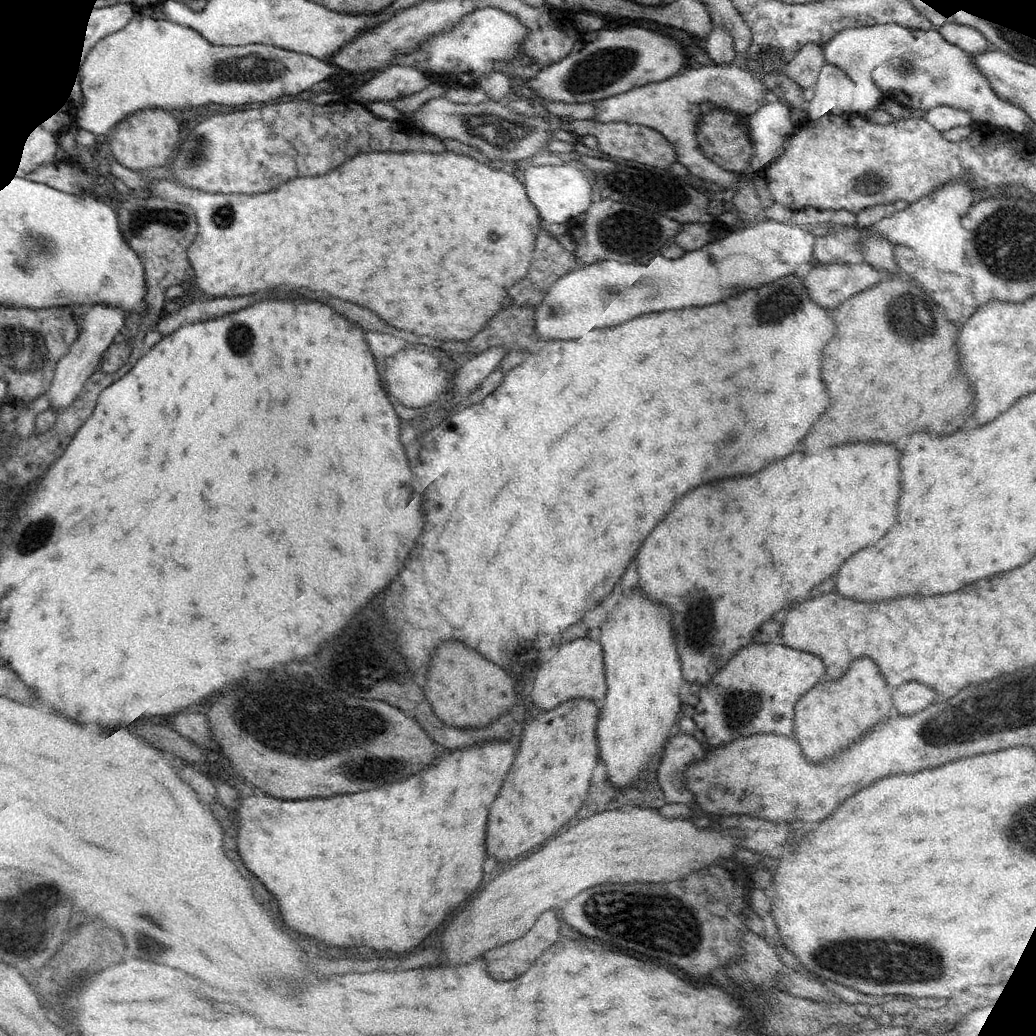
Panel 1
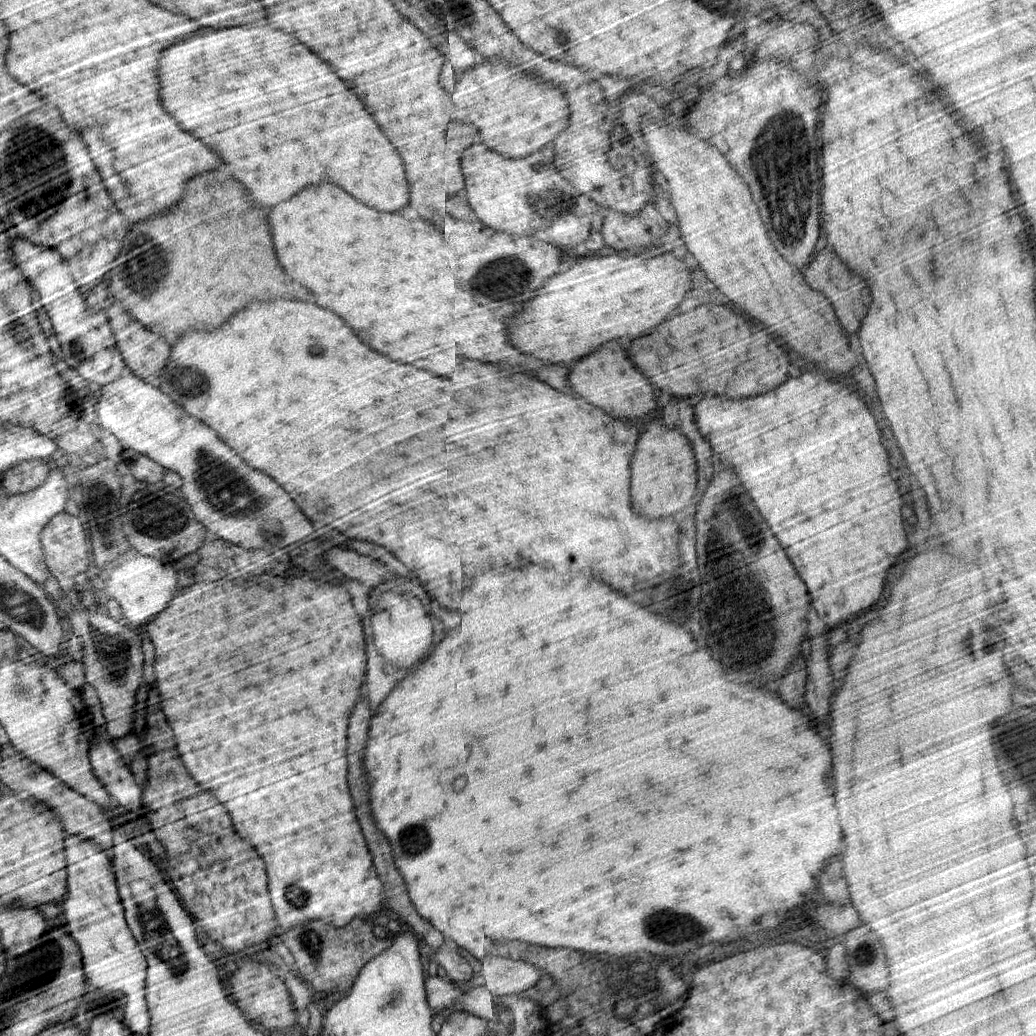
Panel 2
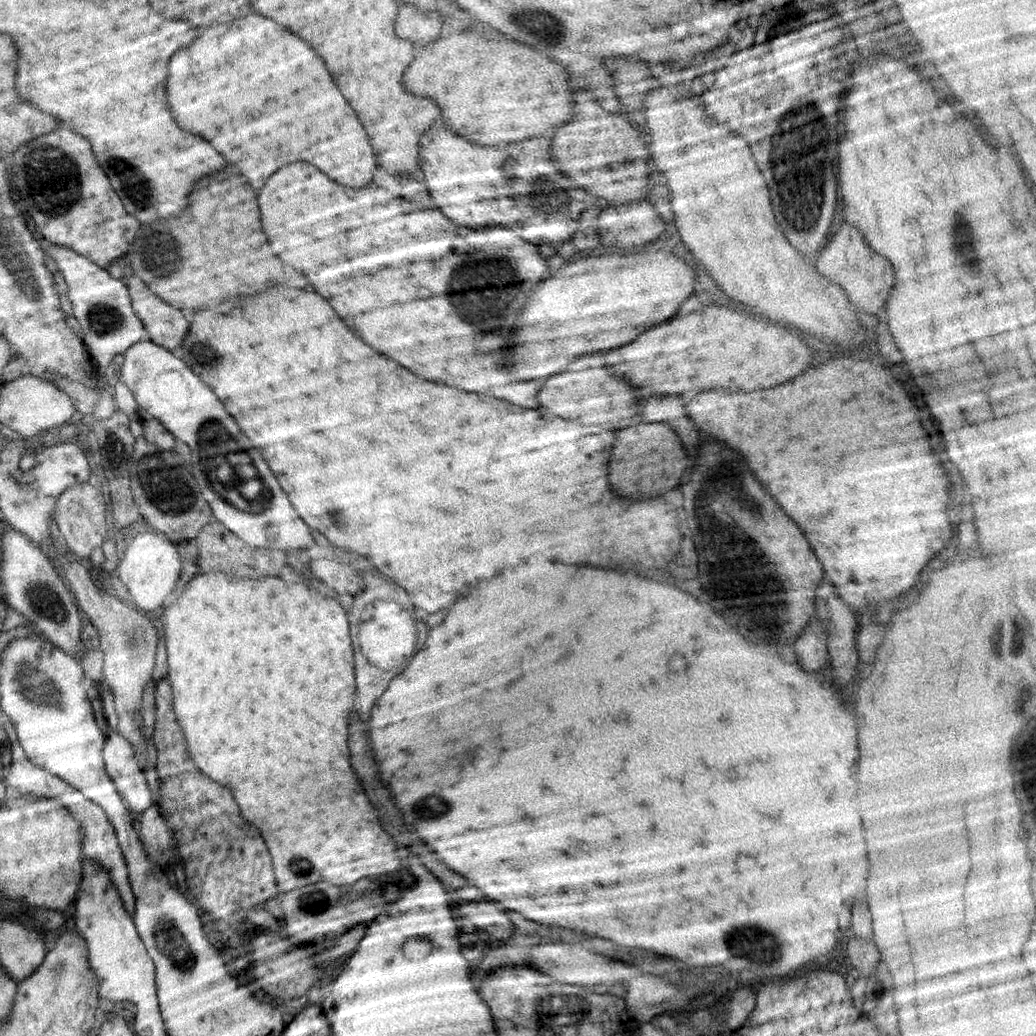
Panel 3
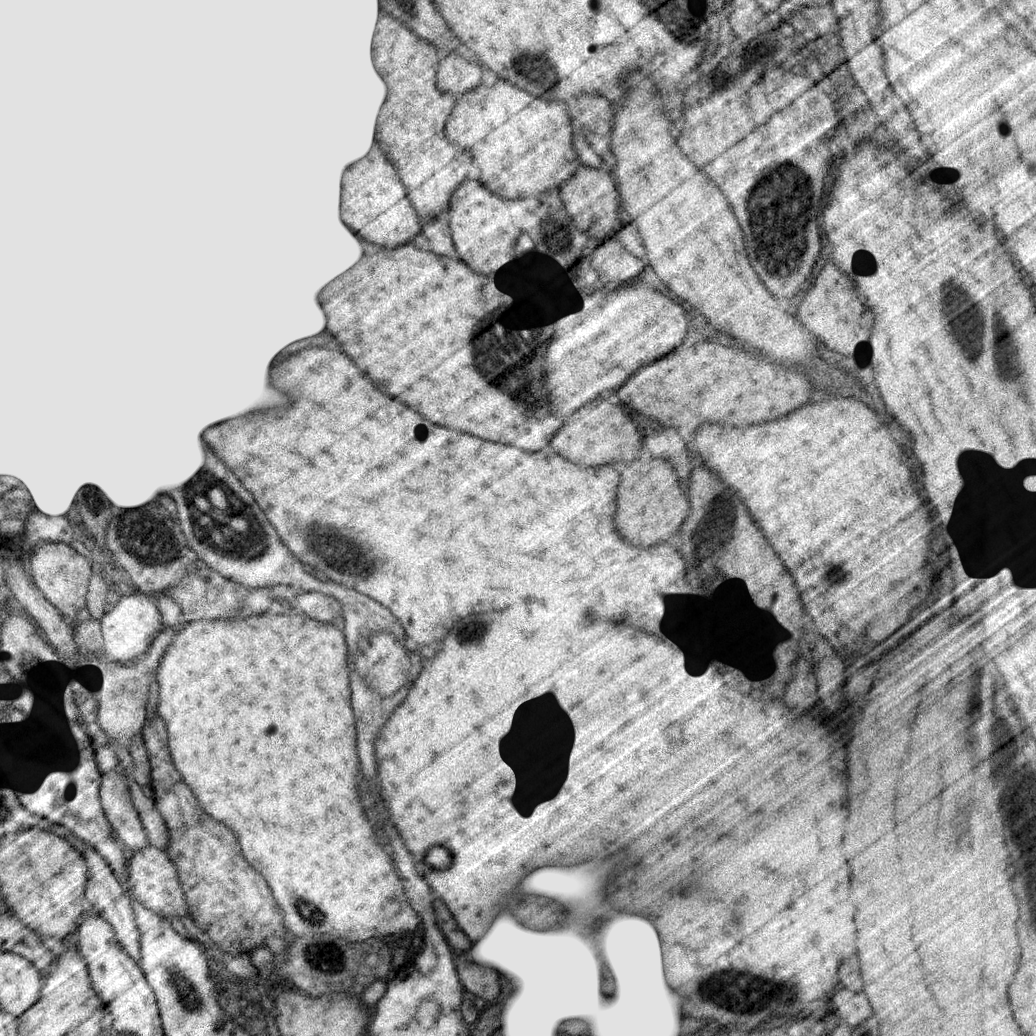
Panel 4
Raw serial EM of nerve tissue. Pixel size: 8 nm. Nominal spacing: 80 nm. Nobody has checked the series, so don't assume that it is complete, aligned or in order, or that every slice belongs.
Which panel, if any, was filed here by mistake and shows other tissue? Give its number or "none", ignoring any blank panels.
none

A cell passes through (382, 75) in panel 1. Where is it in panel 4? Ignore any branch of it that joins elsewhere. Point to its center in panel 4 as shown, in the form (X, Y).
(120, 809)

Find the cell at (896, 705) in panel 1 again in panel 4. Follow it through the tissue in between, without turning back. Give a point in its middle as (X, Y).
(459, 73)

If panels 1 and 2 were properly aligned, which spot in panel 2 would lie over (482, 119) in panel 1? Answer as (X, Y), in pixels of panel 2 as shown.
(102, 680)

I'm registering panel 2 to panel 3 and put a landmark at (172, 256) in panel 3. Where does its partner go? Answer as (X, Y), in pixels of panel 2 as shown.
(169, 273)

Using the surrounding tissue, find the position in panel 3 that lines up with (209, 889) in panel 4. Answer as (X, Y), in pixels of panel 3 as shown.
(208, 843)

